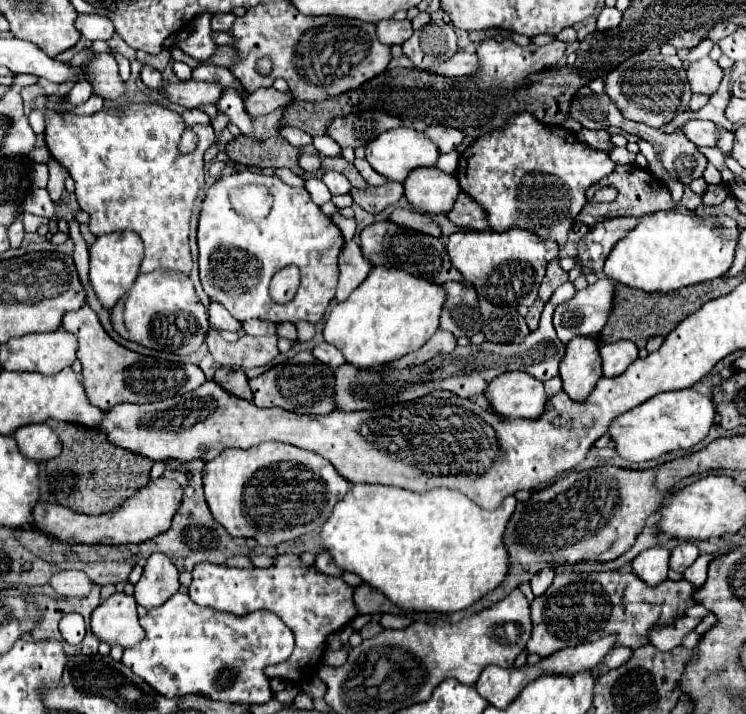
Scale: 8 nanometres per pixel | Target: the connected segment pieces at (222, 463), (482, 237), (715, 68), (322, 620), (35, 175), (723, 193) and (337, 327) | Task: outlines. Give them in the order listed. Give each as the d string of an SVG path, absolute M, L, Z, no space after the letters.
M261 443L249 449L225 449L219 457L205 463L203 487L207 505L217 523L221 523L233 537L251 537L259 545L279 545L283 541L297 539L309 531L315 531L329 519L335 503L349 491L349 481L337 473L337 469L315 455L287 443Z
M513 227L503 233L463 231L453 233L447 243L447 253L453 267L475 287L475 291L493 305L501 307L531 307L537 299L537 289L545 275L545 267L559 255L557 243L541 239L525 229Z
M703 57L699 61L689 63L687 67L687 79L691 83L693 93L707 93L713 95L723 79L723 69L717 65L717 61L711 61L709 57Z
M297 555L275 557L275 565L269 569L235 569L213 563L199 563L193 569L193 583L189 587L189 597L201 607L213 607L221 613L249 615L259 609L273 611L295 635L295 651L281 665L265 669L269 679L281 677L289 681L301 681L313 675L325 647L327 635L347 625L357 617L353 603L353 587L349 587L341 577L327 577L313 567L303 567Z
M34 164L32 173L32 185L39 188L46 188L49 178L49 171L46 164Z
M719 185L719 187L707 187L705 191L705 205L721 205L725 201L725 197L729 195L729 189L725 189L725 185Z
M373 267L369 277L329 313L323 329L327 343L333 343L349 365L371 369L417 351L439 329L445 291L435 283L413 277L401 269Z

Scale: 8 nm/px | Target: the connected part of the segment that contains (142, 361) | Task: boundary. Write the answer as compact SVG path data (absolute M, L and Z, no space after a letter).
M83 303L83 307L77 309L77 311L71 311L71 313L67 311L63 315L61 327L65 331L73 333L79 341L77 359L83 365L83 373L81 373L83 385L85 385L85 391L87 391L91 403L95 407L99 407L101 411L109 411L119 403L143 405L143 403L161 401L165 397L173 397L173 395L193 391L207 381L203 371L193 363L159 361L159 359L153 359L153 357L133 353L127 347L119 345L117 341L113 341L105 333L105 329L99 323L97 313L89 307L89 303Z

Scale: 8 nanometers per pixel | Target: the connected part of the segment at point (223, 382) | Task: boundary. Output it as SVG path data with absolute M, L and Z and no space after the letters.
M225 367L217 369L215 371L215 381L225 389L229 391L231 395L237 395L241 399L251 399L251 389L247 385L247 375L237 369L237 371L229 371Z

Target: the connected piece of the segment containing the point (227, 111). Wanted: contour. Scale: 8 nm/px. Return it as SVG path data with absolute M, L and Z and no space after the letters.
M227 89L223 93L223 97L217 101L217 109L229 117L231 123L235 123L241 133L251 133L251 119L245 113L245 105L243 105L243 97L241 97L241 89Z

